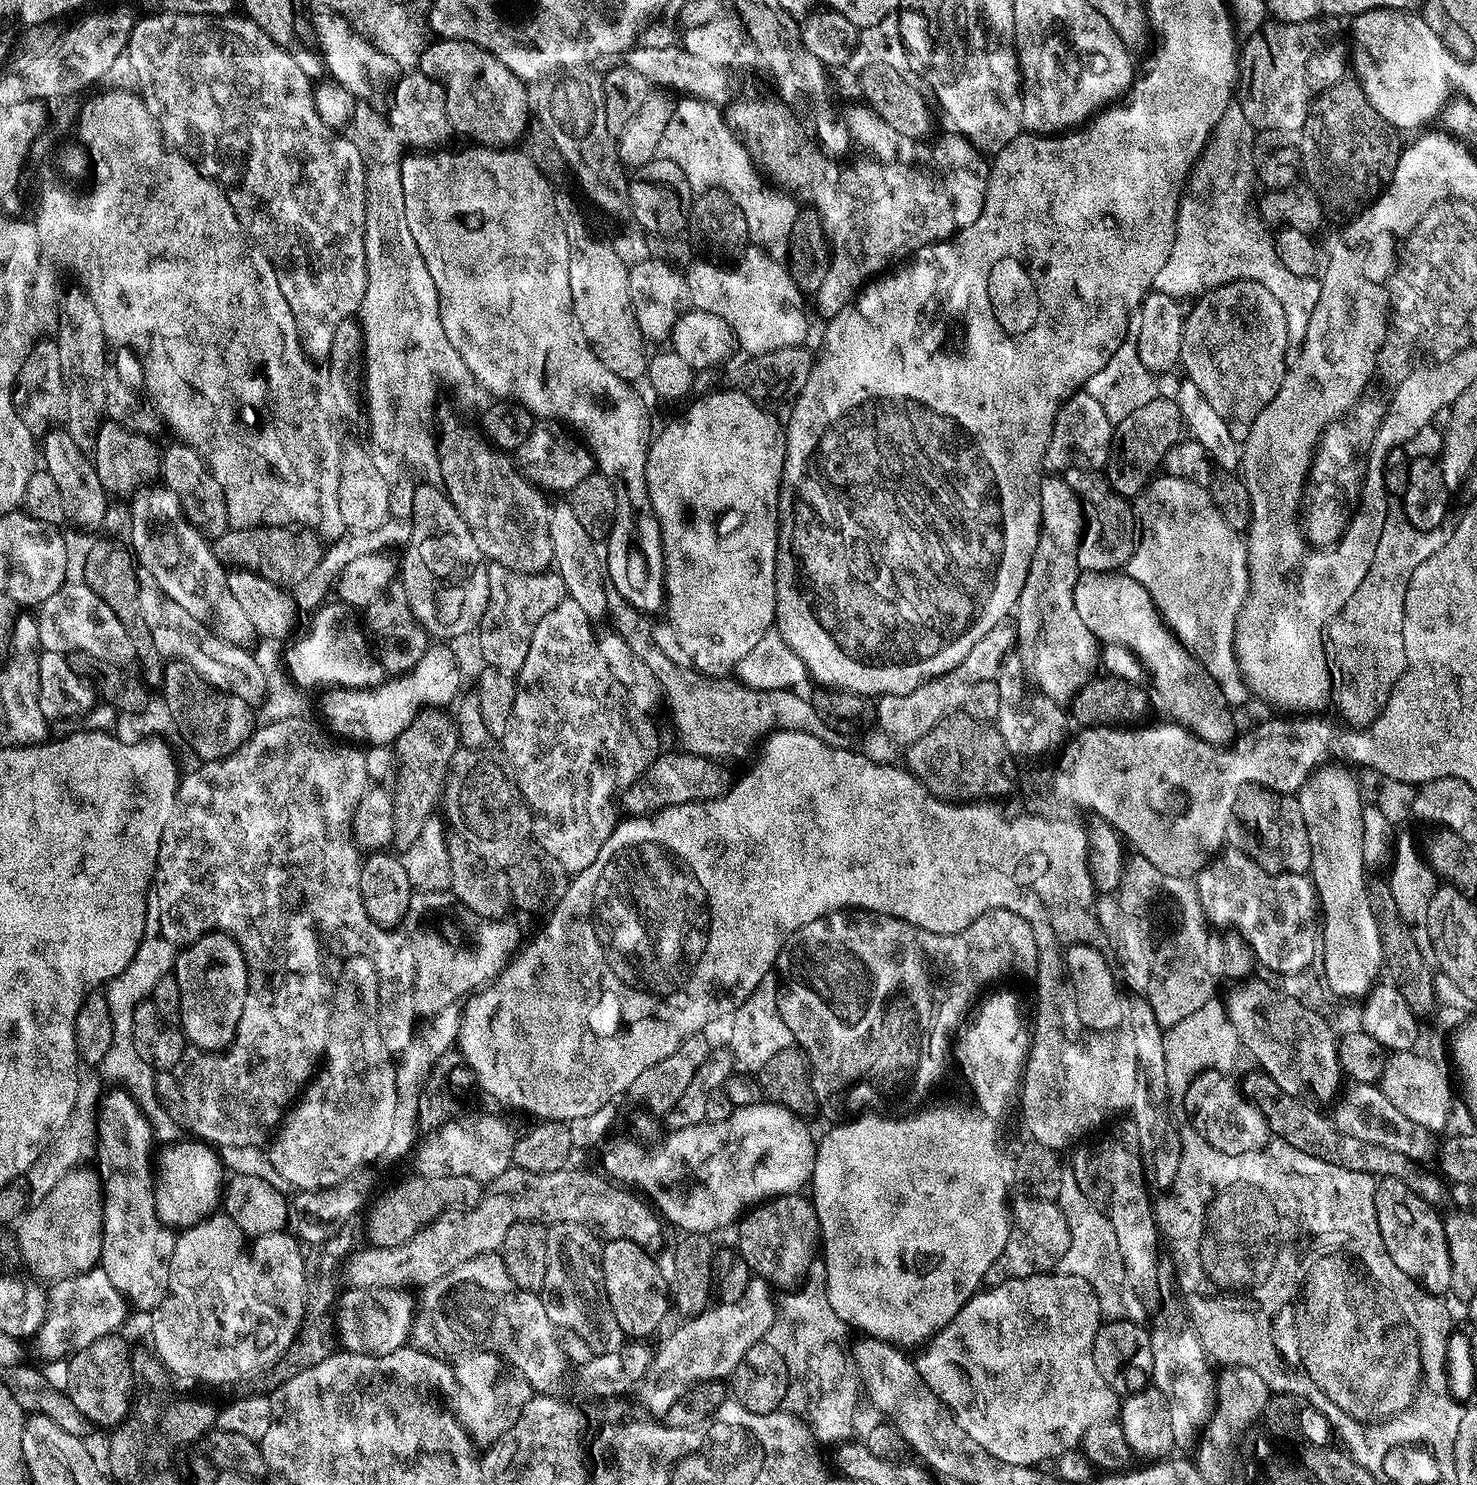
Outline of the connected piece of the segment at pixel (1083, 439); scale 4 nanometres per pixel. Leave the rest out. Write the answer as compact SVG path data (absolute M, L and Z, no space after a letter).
M1087 390L1078 391L1058 410L1048 443L1047 467L1060 474L1070 468L1103 469L1103 464L1107 460L1109 463L1112 456L1113 435L1114 426L1099 402L1090 398Z

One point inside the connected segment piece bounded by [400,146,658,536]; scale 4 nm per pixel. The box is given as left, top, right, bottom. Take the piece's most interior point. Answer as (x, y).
(485, 220)

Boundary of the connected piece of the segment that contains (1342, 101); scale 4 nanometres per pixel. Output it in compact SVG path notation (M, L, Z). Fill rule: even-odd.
M1352 78L1339 80L1317 96L1306 114L1304 129L1318 132L1324 172L1332 176L1332 182L1324 184L1328 190L1322 201L1325 213L1329 217L1337 216L1340 222L1353 220L1392 182L1402 151L1402 143L1396 137L1398 129L1374 110L1369 98Z

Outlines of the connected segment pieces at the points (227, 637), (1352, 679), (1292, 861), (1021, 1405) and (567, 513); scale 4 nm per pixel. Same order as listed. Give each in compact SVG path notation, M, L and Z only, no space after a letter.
M144 486L131 497L132 544L131 551L139 567L149 572L154 582L186 614L207 624L213 634L231 644L251 645L258 633L254 622L242 610L238 598L230 594L225 565L212 552L212 545L184 516L178 494L163 486Z
M1422 550L1416 552L1416 560L1400 560L1402 566L1396 566L1394 576L1376 574L1376 568L1371 565L1370 574L1366 574L1362 586L1354 590L1354 598L1346 602L1344 609L1328 626L1326 644L1330 649L1331 659L1338 669L1338 704L1340 700L1340 712L1352 723L1352 726L1371 725L1373 719L1379 716L1380 709L1386 706L1392 691L1396 689L1396 683L1404 677L1404 671L1408 669L1406 642L1402 636L1406 592L1410 586L1412 573L1418 570L1418 566L1422 566L1422 562L1426 562L1428 556L1429 554Z
M1249 786L1240 793L1232 811L1232 820L1228 824L1227 843L1239 852L1246 853L1262 870L1267 872L1289 872L1290 874L1308 874L1312 871L1312 847L1306 818L1302 818L1302 806L1295 795L1273 792L1270 788Z
M1063 1274L1004 1278L999 1282L1001 1284L994 1285L989 1292L981 1290L971 1296L962 1306L962 1310L958 1310L953 1320L919 1349L920 1357L915 1357L914 1360L916 1373L920 1375L920 1381L947 1406L952 1417L958 1422L958 1426L962 1426L962 1430L966 1430L966 1434L970 1434L970 1438L974 1438L974 1442L982 1446L982 1450L1014 1466L1040 1466L1043 1465L1043 1460L1052 1462L1057 1456L1079 1449L1088 1430L1111 1421L1117 1415L1117 1394L1114 1390L1110 1390L1110 1386L1106 1386L1102 1374L1098 1374L1098 1366L1094 1366L1094 1338L1102 1323L1098 1298L1090 1282L1085 1282L1083 1278Z
M560 498L557 504L549 507L550 514L550 542L552 543L552 556L555 571L559 572L564 582L567 599L578 602L582 610L593 622L599 622L608 616L606 583L606 564L602 559L602 552L596 549L597 541L586 530L582 530L582 522L574 515L571 503Z

